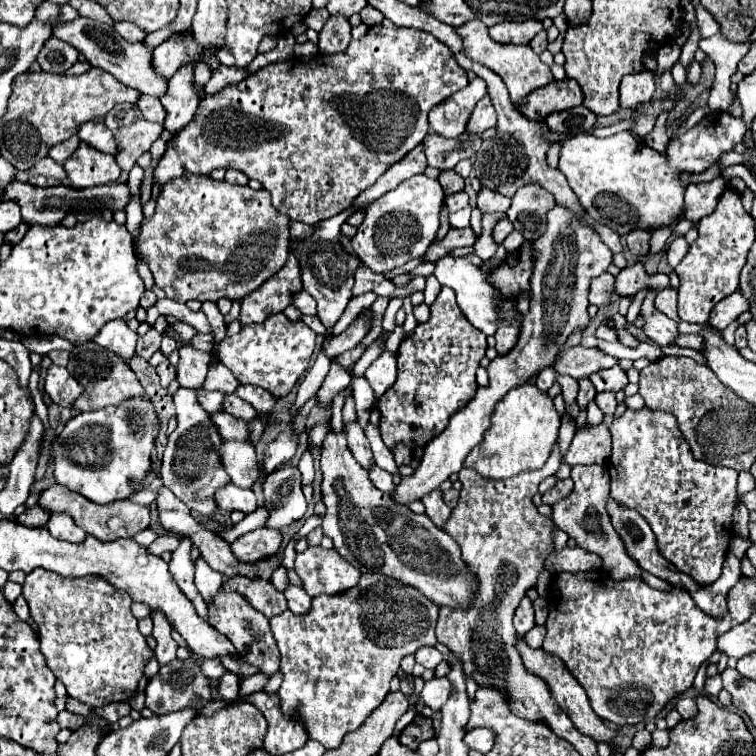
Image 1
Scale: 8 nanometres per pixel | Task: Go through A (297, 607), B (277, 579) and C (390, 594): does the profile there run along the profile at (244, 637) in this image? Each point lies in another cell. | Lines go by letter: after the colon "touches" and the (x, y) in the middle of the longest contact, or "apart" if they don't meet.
A: apart
B: apart
C: touches (276, 643)

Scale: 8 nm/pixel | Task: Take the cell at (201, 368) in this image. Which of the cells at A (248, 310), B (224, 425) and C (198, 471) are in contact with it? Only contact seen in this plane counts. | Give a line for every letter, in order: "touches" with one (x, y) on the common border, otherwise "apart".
A: apart
B: apart
C: touches (188, 387)

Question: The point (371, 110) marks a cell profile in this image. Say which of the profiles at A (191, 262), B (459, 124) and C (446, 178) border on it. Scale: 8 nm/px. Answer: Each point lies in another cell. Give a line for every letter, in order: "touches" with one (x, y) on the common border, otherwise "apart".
A: touches (274, 206)
B: touches (441, 102)
C: apart

